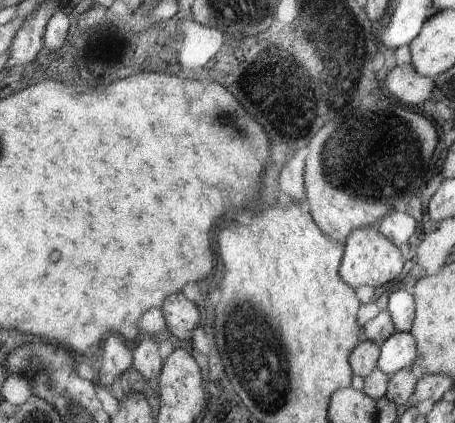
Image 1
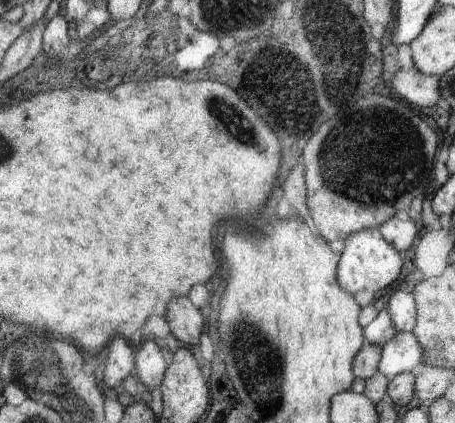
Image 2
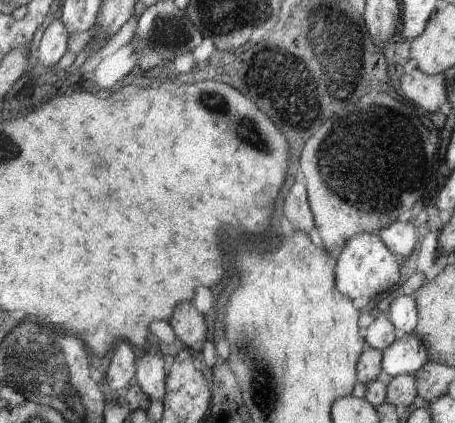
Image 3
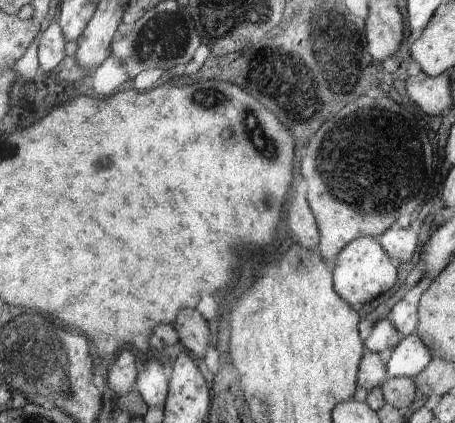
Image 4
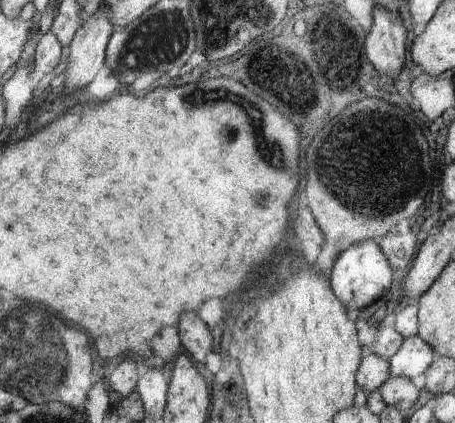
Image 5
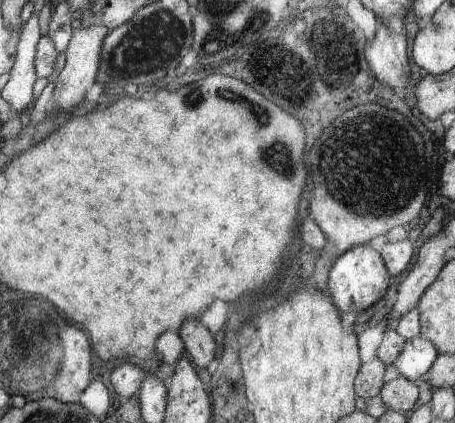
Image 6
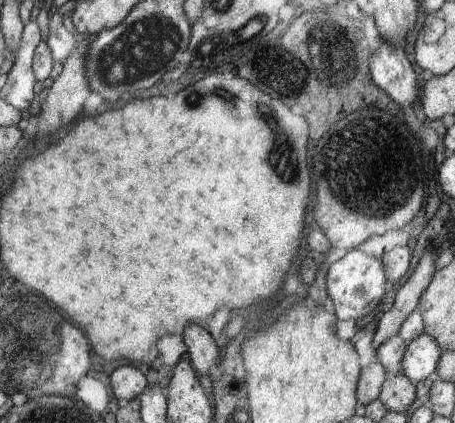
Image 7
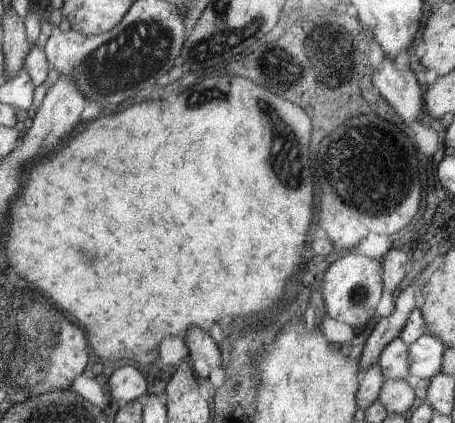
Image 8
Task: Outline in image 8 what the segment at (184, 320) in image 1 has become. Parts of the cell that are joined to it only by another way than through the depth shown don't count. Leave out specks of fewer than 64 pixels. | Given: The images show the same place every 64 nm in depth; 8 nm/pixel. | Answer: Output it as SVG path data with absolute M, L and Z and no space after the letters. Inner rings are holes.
M193 326L185 340L191 350L193 368L201 378L209 378L215 368L221 368L221 350L217 342L209 336L209 332Z

